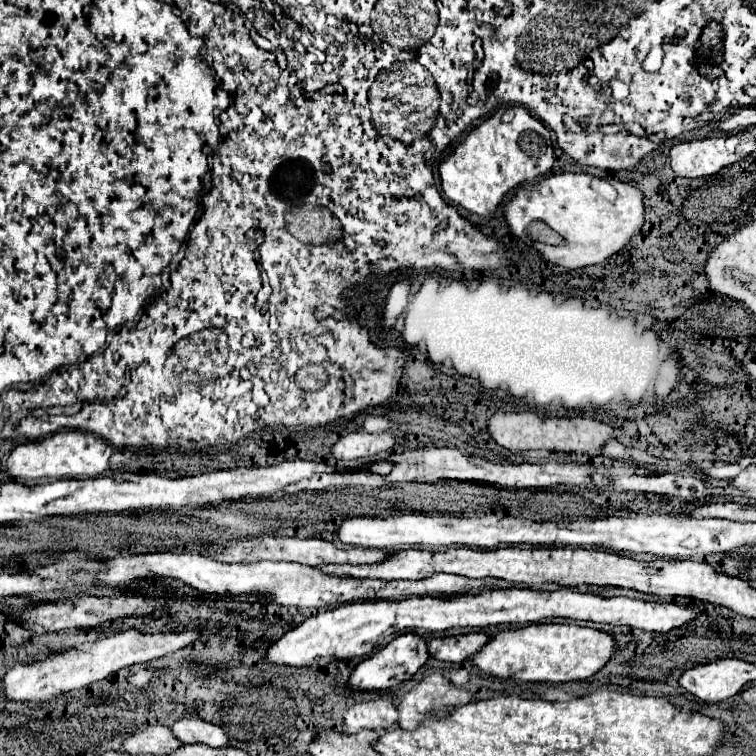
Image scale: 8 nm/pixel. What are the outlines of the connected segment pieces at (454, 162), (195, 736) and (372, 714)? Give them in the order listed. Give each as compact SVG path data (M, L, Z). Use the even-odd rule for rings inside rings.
M515 107L511 123L501 123L501 113L493 113L473 127L469 135L439 165L441 189L445 197L481 217L493 217L503 197L523 181L535 181L553 167L553 147L549 129L525 107Z
M197 717L175 721L171 725L171 731L183 745L203 743L209 747L225 747L229 743L229 739L221 727L211 725L203 719L197 719Z
M373 699L363 701L347 709L345 713L345 725L347 733L357 733L361 729L389 729L393 723L397 723L399 715L391 701L387 699Z

